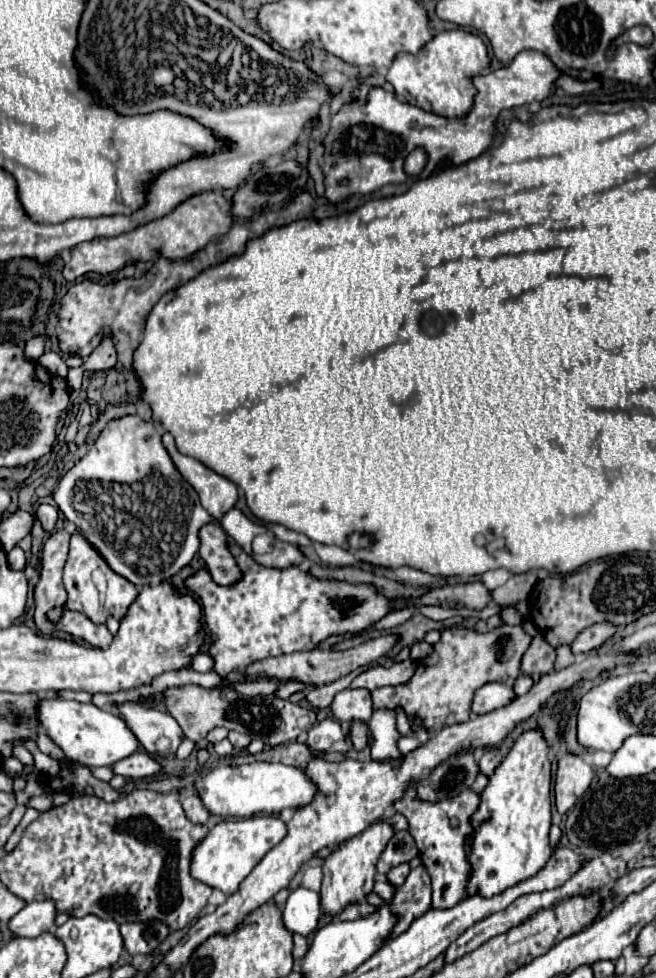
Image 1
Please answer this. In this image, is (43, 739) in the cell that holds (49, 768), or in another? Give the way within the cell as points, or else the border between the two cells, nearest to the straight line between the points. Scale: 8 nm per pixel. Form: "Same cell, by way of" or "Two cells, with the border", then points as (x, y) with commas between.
Two cells, with the border (36, 741), (38, 748), (44, 754), (47, 754), (48, 756), (50, 756), (50, 758), (55, 758), (56, 760), (59, 760), (62, 764)

